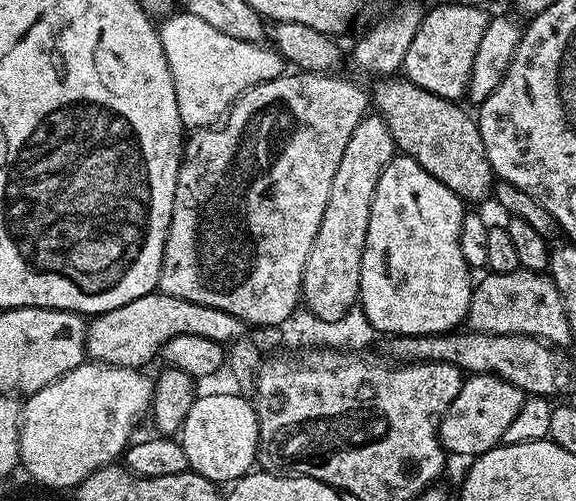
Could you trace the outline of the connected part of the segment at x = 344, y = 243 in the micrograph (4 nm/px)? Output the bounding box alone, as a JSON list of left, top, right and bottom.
[301,112,395,321]

